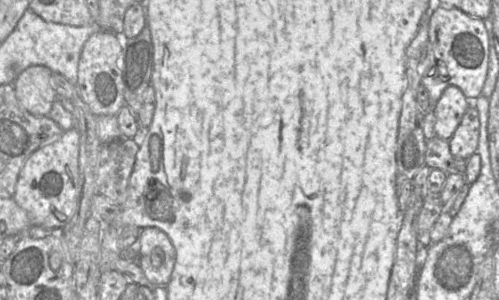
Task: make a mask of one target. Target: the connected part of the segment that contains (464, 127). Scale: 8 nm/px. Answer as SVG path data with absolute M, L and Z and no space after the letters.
M469 106L453 136L448 140L453 157L468 159L476 153L479 135L479 113L475 106Z

